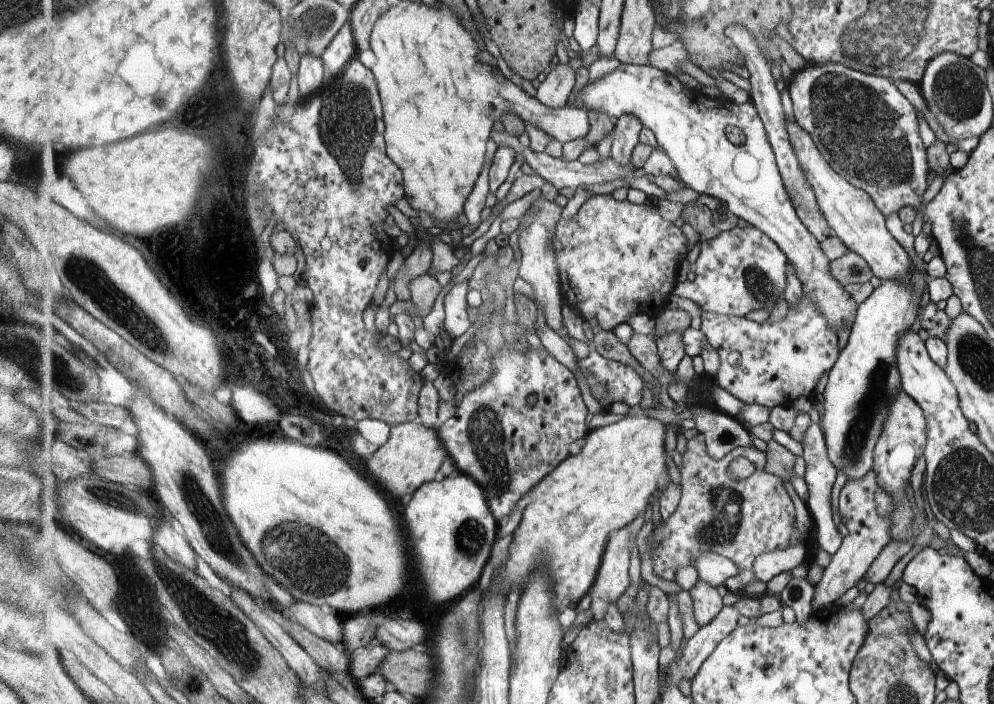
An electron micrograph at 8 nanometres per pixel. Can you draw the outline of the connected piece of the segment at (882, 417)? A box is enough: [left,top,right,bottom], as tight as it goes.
[822,267,927,480]

